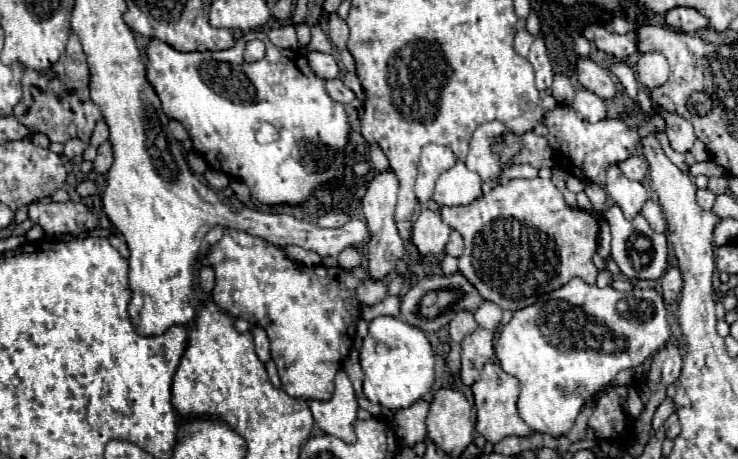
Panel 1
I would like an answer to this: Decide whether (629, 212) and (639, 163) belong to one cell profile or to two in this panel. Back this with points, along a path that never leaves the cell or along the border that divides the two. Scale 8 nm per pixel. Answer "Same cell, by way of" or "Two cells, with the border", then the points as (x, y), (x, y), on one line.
Two cells, with the border (619, 164), (619, 169), (621, 169), (623, 175), (625, 175), (627, 179), (640, 181), (642, 184), (645, 184)

